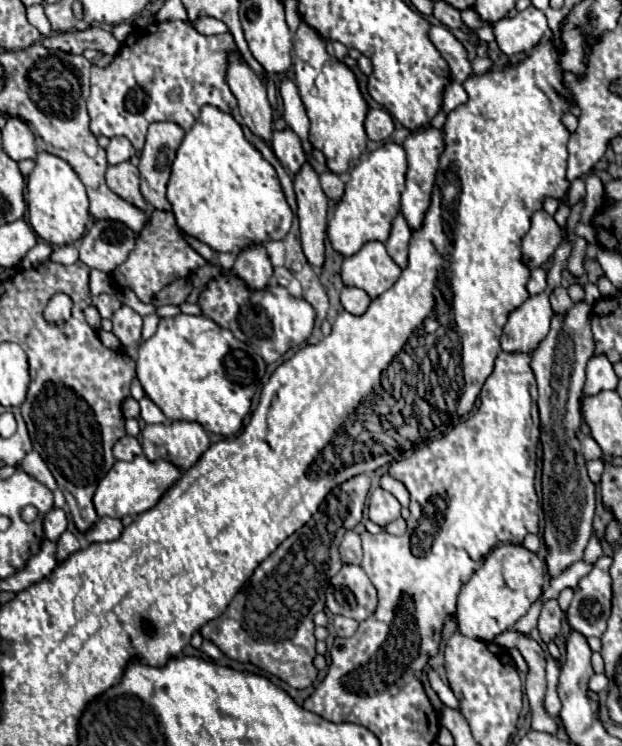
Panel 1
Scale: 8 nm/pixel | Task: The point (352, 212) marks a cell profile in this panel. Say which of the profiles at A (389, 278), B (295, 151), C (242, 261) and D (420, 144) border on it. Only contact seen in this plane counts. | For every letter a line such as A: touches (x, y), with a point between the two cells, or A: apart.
A: touches (363, 245)
B: apart
C: apart
D: touches (405, 177)

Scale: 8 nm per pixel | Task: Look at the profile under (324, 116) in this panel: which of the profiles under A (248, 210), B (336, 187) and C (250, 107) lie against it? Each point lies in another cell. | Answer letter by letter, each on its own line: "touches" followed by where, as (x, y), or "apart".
A: apart
B: touches (333, 172)
C: apart

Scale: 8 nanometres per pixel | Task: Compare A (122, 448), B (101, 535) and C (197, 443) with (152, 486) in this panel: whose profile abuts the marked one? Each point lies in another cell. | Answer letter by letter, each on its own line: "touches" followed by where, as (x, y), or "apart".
A: touches (131, 459)
B: touches (110, 517)
C: touches (163, 459)

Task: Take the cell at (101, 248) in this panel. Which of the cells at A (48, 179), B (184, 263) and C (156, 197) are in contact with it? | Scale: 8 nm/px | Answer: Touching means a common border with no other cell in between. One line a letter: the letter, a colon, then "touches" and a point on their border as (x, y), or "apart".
A: touches (81, 237)
B: touches (125, 257)
C: apart

